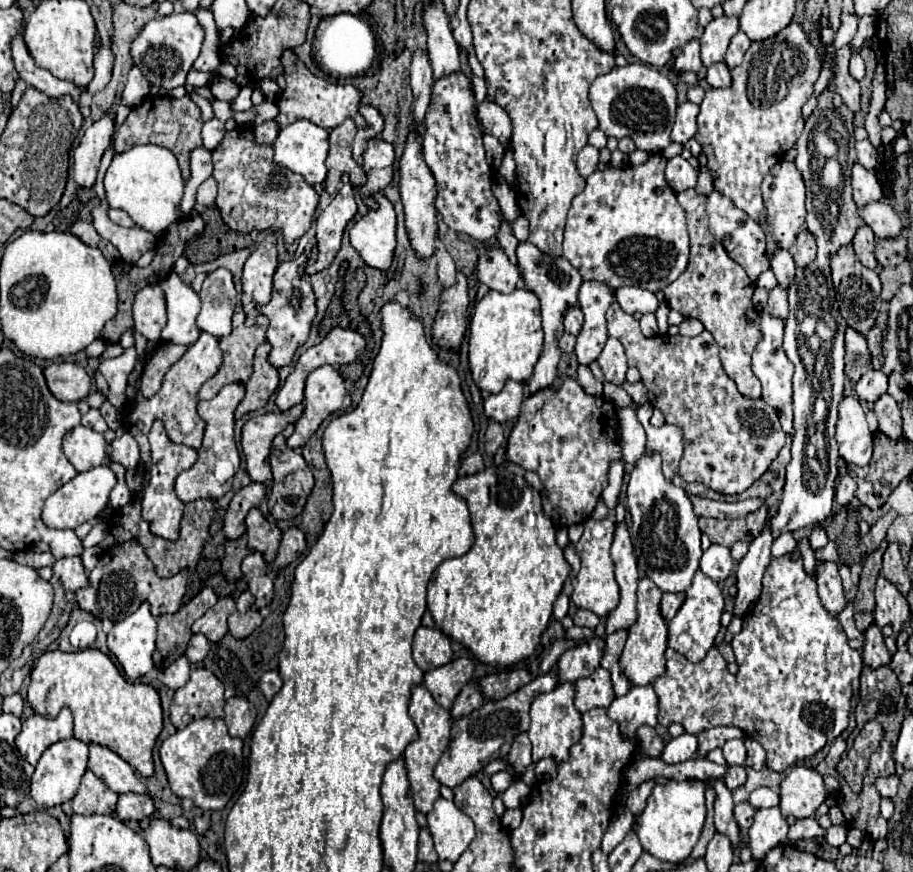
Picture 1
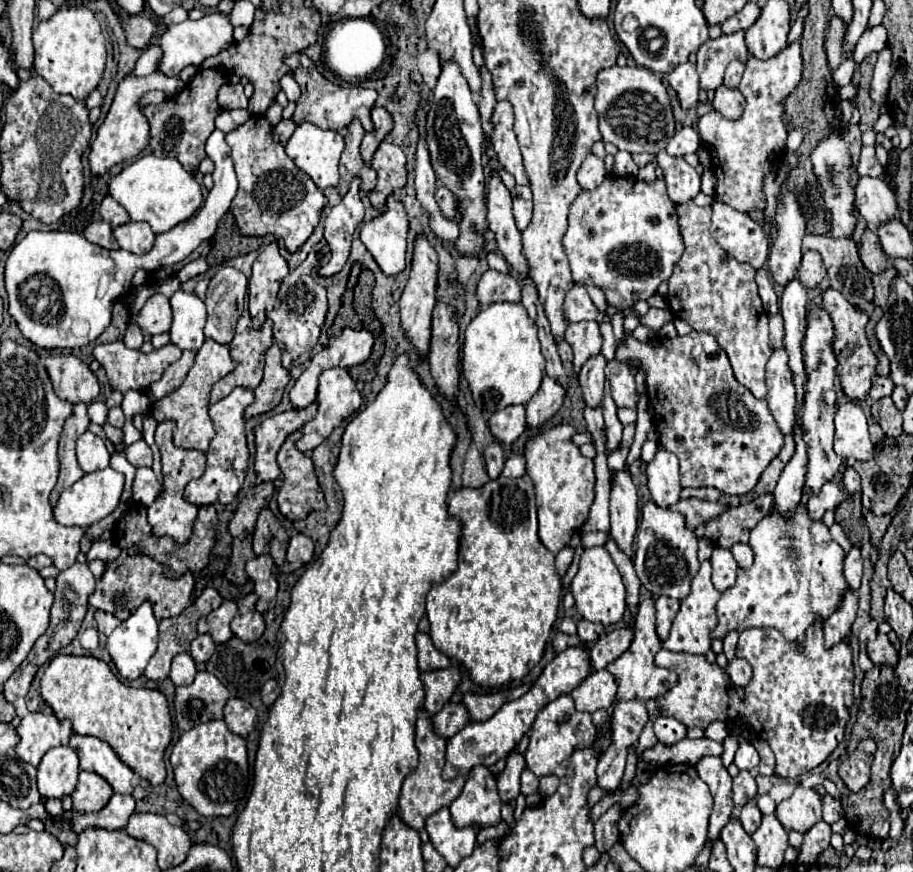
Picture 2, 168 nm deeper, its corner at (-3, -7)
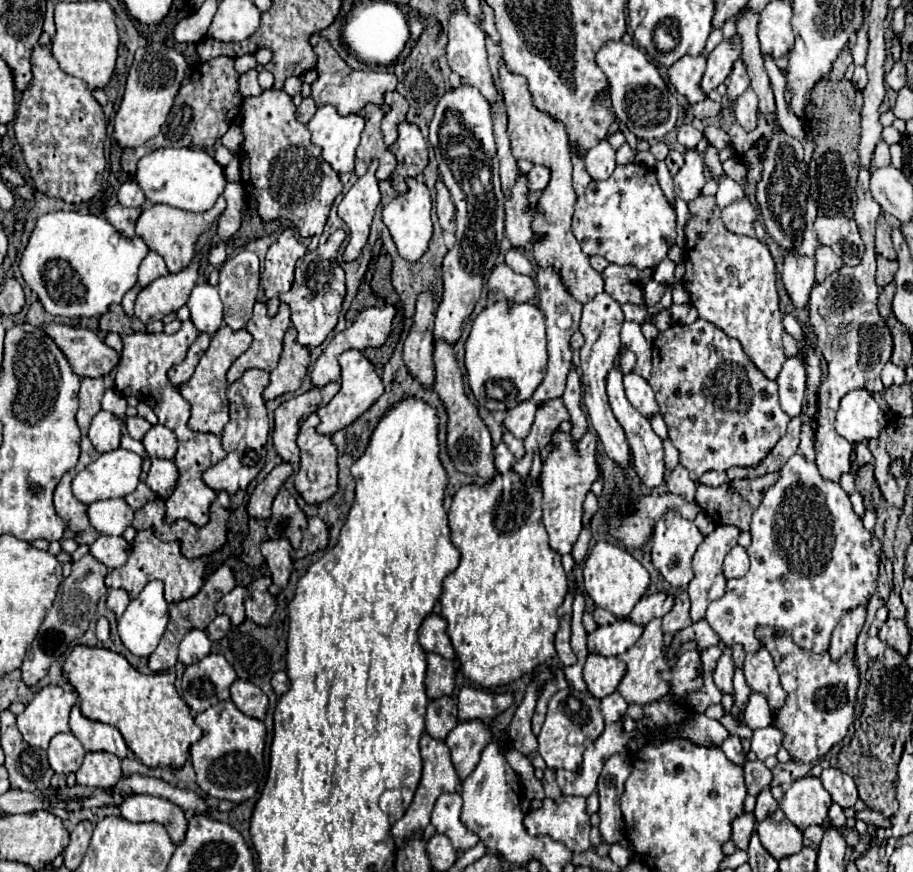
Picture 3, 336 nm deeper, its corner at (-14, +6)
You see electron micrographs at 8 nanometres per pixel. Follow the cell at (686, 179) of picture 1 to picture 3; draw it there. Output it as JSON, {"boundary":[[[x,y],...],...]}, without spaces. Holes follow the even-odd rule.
{"boundary":[[[684,150],[684,164],[678,170],[678,174],[674,176],[674,186],[676,186],[676,194],[682,200],[694,200],[700,196],[702,186],[706,184],[706,176],[704,176],[704,160],[702,154],[698,150]]]}

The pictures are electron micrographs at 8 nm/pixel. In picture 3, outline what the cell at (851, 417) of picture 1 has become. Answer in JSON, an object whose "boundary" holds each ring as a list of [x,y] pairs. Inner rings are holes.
{"boundary":[[[852,390],[842,398],[836,414],[836,432],[850,444],[878,438],[884,426],[884,412],[870,392]]]}

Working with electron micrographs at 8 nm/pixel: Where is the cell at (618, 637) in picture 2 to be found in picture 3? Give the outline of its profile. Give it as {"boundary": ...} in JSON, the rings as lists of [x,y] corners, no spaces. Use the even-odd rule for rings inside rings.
{"boundary":[[[658,592],[658,594],[644,596],[634,606],[634,610],[628,614],[628,620],[634,622],[634,624],[640,624],[640,626],[646,626],[652,618],[668,614],[672,610],[672,604],[674,604],[674,596],[668,594],[668,592]]]}

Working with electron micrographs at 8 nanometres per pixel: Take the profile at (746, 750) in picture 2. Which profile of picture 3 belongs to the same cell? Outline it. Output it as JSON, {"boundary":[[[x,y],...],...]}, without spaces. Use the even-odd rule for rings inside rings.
{"boundary":[[[766,726],[760,730],[754,730],[752,736],[752,752],[758,756],[758,760],[764,760],[768,756],[776,756],[776,752],[782,746],[782,732],[776,726]]]}

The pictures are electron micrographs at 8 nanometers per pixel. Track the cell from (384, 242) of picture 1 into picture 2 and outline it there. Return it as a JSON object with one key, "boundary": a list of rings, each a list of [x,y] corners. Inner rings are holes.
{"boundary":[[[395,197],[387,199],[387,211],[361,227],[361,241],[375,257],[385,275],[397,275],[405,269],[409,219],[407,209]]]}

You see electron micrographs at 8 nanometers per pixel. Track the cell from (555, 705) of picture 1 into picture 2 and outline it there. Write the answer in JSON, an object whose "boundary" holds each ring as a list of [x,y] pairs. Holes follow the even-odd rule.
{"boundary":[[[561,695],[555,701],[547,703],[539,713],[537,719],[533,723],[531,729],[531,741],[525,753],[527,759],[527,769],[533,771],[537,777],[545,777],[545,775],[557,775],[563,777],[565,775],[565,767],[563,761],[577,749],[587,749],[593,745],[595,741],[595,725],[591,721],[589,713],[581,713],[575,709],[573,699],[569,695]]]}

